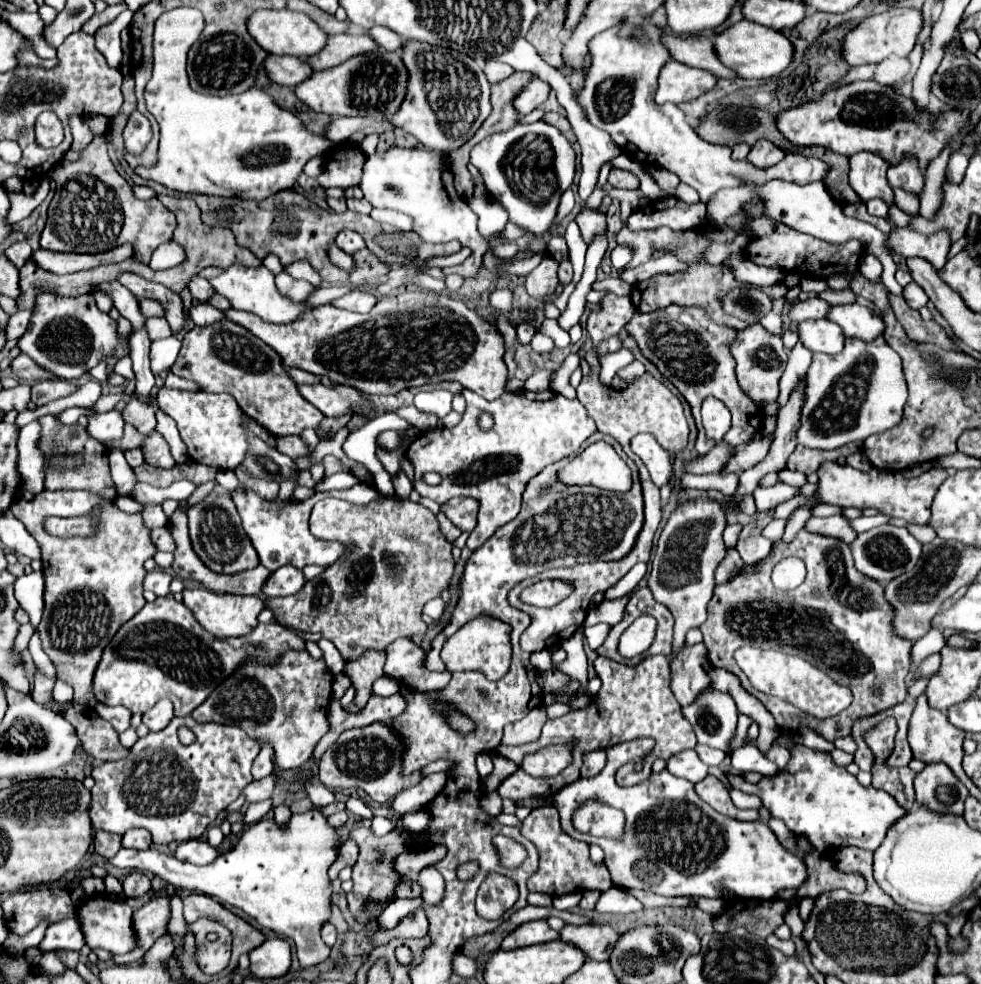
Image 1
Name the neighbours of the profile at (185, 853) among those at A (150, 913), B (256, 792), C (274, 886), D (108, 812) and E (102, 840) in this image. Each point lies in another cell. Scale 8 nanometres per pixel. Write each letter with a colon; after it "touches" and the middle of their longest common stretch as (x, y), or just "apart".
A: apart
B: apart
C: touches (194, 864)
D: touches (188, 840)
E: apart

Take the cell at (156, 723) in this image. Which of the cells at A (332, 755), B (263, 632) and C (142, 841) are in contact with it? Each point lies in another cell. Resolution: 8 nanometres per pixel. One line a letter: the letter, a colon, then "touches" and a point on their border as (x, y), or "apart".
A: apart
B: touches (158, 701)
C: apart

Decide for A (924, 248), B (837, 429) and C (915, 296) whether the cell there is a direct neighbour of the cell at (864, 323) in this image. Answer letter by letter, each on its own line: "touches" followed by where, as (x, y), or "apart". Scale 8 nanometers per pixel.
A: apart
B: touches (863, 339)
C: apart

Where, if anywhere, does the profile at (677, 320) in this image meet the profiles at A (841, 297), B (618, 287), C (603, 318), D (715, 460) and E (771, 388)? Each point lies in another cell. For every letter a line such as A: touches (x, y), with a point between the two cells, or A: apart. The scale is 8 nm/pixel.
A: apart
B: apart
C: touches (630, 319)
D: touches (729, 443)
E: touches (737, 379)

